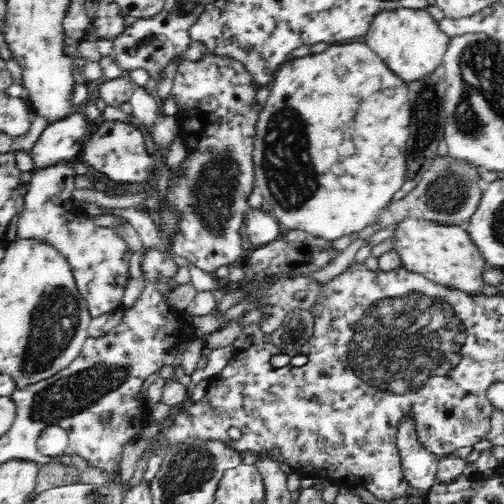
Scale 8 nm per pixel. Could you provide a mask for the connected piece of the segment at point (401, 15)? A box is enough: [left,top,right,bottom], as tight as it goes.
[364,9,450,84]

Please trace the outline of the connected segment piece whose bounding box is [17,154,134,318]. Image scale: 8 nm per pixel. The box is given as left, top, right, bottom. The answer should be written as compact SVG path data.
M76 154L70 160L60 160L26 176L28 193L17 222L17 238L42 239L56 247L72 267L73 277L91 318L98 318L102 314L122 310L122 296L128 284L130 259L134 252L112 227L98 226L94 218L74 201L72 194L77 190L74 185L77 174L70 166L72 159L81 161L80 155Z

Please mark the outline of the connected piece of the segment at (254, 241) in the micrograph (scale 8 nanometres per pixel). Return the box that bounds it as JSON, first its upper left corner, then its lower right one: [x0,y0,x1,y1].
[246,208,282,248]

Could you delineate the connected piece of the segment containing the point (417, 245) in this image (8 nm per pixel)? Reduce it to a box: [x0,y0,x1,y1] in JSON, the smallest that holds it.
[393,217,487,294]

